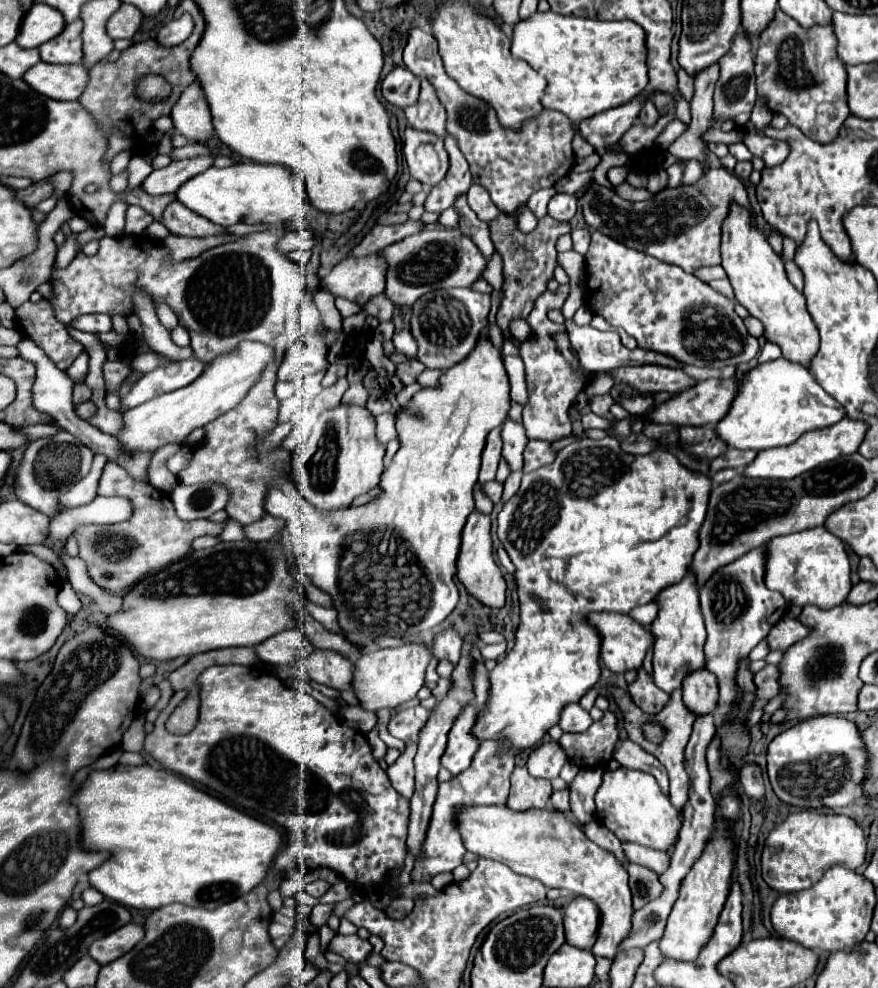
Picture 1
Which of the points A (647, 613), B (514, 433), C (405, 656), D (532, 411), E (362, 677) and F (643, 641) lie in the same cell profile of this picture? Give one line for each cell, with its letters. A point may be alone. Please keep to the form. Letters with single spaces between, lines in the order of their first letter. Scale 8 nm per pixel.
A
B
C E
D
F

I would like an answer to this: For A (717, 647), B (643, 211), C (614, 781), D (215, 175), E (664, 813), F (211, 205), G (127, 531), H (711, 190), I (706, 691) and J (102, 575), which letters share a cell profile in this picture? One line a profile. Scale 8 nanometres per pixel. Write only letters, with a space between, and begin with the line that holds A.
A
B H
C E
D F
G J
I

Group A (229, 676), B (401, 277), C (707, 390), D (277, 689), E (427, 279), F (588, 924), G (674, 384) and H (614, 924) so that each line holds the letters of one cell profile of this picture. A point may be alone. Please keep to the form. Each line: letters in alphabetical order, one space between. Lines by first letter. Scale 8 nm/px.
A D
B E
C
F
G
H

